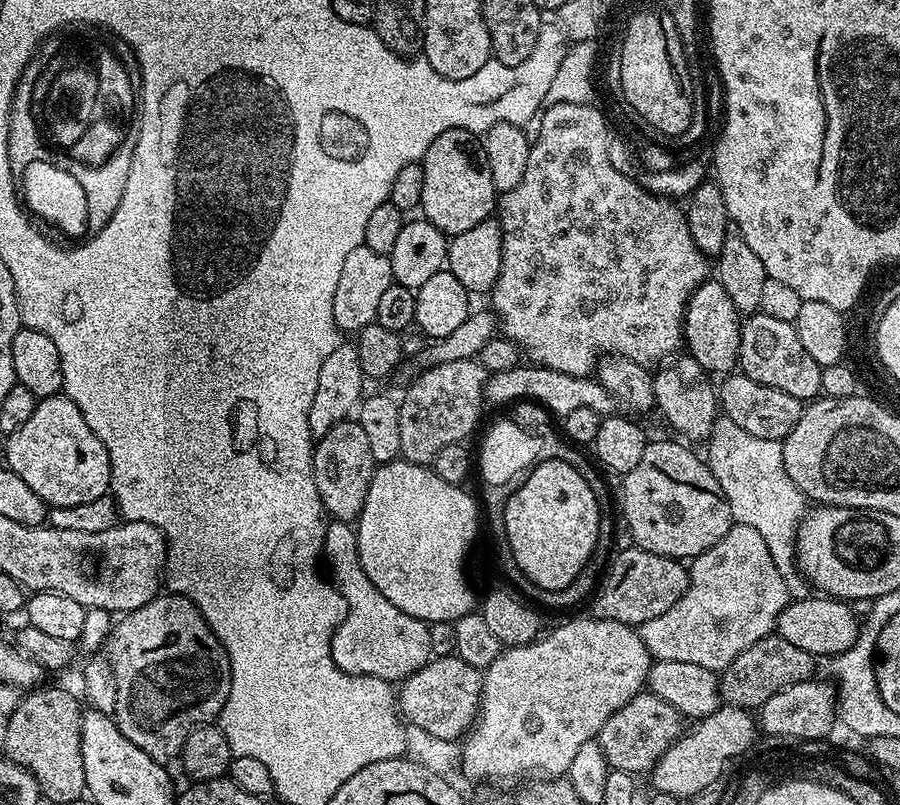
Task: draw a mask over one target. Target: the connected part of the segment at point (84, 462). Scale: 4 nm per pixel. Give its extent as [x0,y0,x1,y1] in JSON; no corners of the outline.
[4,394,112,508]

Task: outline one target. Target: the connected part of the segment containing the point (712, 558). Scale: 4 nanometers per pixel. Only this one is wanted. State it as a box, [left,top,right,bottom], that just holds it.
[638,522,794,670]

